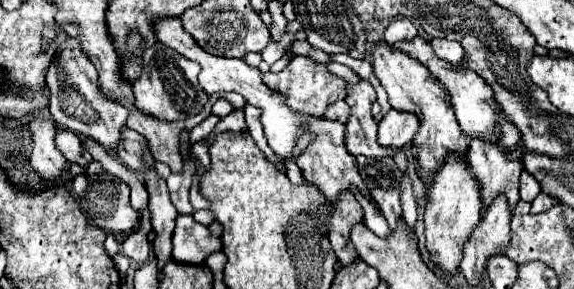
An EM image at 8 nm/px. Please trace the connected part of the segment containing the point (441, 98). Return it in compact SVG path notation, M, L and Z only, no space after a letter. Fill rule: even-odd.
M384 39L374 45L372 69L374 69L376 79L388 93L390 105L398 111L410 111L410 113L418 115L420 129L414 135L412 143L420 145L420 147L412 147L412 149L414 149L418 165L420 165L422 181L430 183L434 173L438 171L442 159L446 157L446 153L450 153L450 151L464 153L464 151L468 151L468 145L470 145L470 139L458 127L452 103L448 101L448 91L438 83L438 79L434 79L434 75L430 75L430 71L426 71L426 67L422 67L422 63L418 63L416 59L410 59L410 55L406 55L404 51L394 49Z

